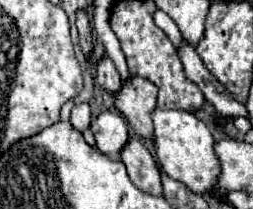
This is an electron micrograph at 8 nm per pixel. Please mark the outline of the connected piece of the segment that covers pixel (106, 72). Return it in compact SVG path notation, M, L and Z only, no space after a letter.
M102 57L102 59L98 61L98 65L96 65L96 83L98 83L104 91L108 91L108 93L120 91L122 79L120 79L120 75L118 75L112 59Z

